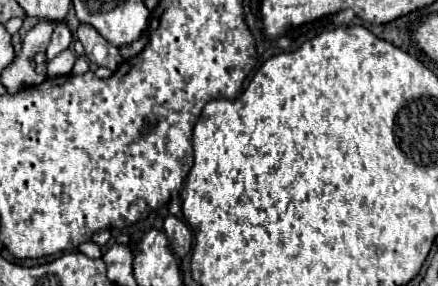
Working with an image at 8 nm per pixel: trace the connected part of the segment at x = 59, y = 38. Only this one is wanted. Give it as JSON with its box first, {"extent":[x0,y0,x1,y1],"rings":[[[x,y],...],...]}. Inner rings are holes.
{"extent":[47,23,71,61],"rings":[[[59,23],[59,25],[55,27],[55,31],[53,31],[53,35],[51,35],[51,43],[49,43],[49,47],[47,47],[47,59],[51,61],[51,59],[57,57],[61,51],[69,49],[69,45],[71,45],[71,31],[69,31],[67,25]]]}

